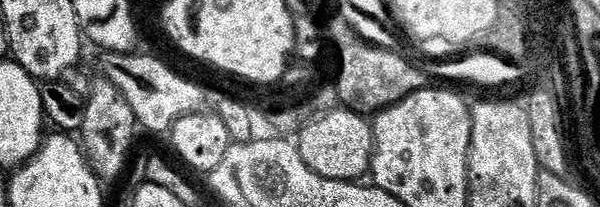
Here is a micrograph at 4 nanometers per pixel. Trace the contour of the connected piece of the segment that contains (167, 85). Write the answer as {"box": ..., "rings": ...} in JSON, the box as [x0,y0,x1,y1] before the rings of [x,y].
{"box":[100,52,207,133],"rings":[[[105,52],[101,60],[100,75],[110,80],[127,98],[131,110],[135,110],[135,118],[142,129],[149,132],[168,133],[176,120],[187,114],[202,111],[207,104],[205,92],[193,80],[180,76],[173,68],[168,68],[161,60],[153,56],[137,56],[127,52]]]}

